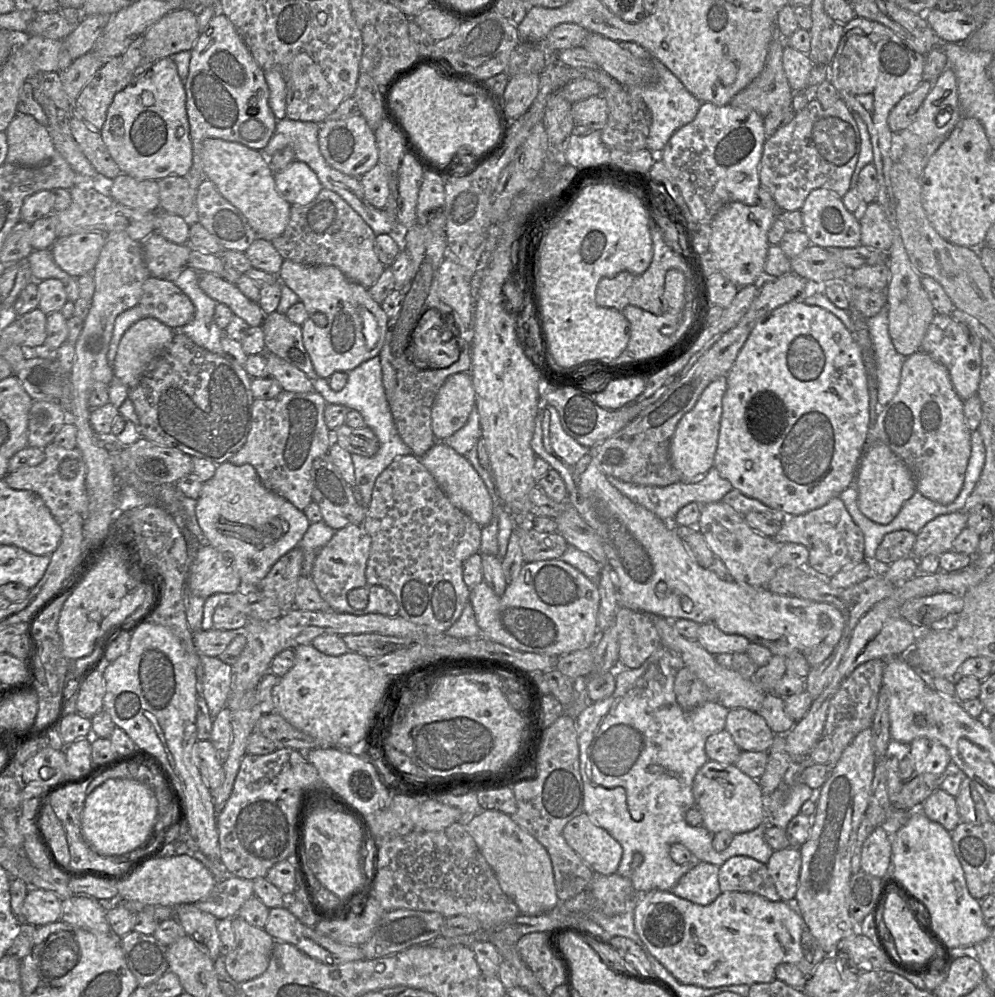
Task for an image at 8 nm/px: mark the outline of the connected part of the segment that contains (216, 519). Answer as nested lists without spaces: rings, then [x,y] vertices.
[[[229,461],[218,464],[214,476],[203,483],[196,500],[195,514],[206,543],[230,559],[241,580],[242,589],[256,589],[277,560],[298,546],[310,525],[304,511],[261,483],[252,465],[237,466]]]

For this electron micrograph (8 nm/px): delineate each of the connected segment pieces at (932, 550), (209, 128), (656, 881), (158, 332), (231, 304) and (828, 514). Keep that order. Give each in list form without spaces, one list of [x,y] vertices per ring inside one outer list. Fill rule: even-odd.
[[[966,511],[940,515],[928,522],[918,534],[912,550],[917,561],[927,555],[940,556],[952,551],[952,543],[967,527]]]
[[[219,11],[191,50],[189,74],[184,85],[193,144],[193,164],[187,177],[192,187],[198,190],[204,179],[201,149],[205,139],[220,138],[262,151],[272,138],[278,120],[269,106],[269,88],[264,70],[257,64],[232,22]]]
[[[660,645],[653,654],[638,668],[626,668],[619,672],[616,676],[616,687],[611,696],[599,701],[591,701],[586,690],[586,676],[578,676],[573,679],[574,700],[565,709],[565,713],[575,719],[577,740],[579,745],[580,757],[580,774],[583,782],[584,800],[583,809],[590,820],[597,826],[604,828],[613,838],[615,838],[623,848],[623,854],[616,873],[622,877],[629,878],[634,889],[638,893],[647,893],[653,890],[672,891],[683,875],[690,871],[697,862],[706,862],[714,864],[718,867],[723,865],[729,858],[733,856],[747,856],[753,858],[763,864],[767,864],[774,850],[767,844],[764,839],[764,832],[768,822],[761,824],[755,829],[735,834],[730,845],[723,851],[718,852],[712,845],[713,836],[703,825],[692,827],[685,821],[685,815],[692,807],[695,806],[695,799],[692,792],[693,780],[698,770],[708,761],[705,752],[705,743],[709,736],[725,729],[726,718],[729,709],[725,708],[718,702],[705,702],[690,711],[684,711],[676,701],[674,693],[674,680],[676,672],[668,665],[666,659],[666,651]],[[674,843],[684,845],[693,855],[695,861],[690,861],[686,864],[679,865],[673,861],[669,855],[670,846]],[[635,853],[640,853],[643,856],[643,862],[638,867],[632,867],[632,859]]]
[[[143,317],[123,334],[113,363],[114,377],[128,388],[138,384],[149,365],[168,347],[175,330],[152,317]]]
[[[199,272],[200,288],[217,303],[227,305],[234,315],[242,318],[249,326],[261,326],[265,314],[259,304],[247,298],[237,287],[223,277],[213,273]]]
[[[838,496],[805,514],[787,516],[773,539],[779,544],[795,543],[805,546],[809,553],[807,570],[826,580],[865,560],[863,533]]]

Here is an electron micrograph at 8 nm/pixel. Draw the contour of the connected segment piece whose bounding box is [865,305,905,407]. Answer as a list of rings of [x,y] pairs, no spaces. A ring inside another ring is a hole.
[[[887,305],[865,323],[873,343],[877,401],[883,407],[898,391],[905,358],[896,351],[890,338]]]

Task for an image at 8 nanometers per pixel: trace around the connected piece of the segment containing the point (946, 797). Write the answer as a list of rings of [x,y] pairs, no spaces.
[[[937,788],[926,798],[919,810],[925,816],[942,825],[948,832],[952,832],[961,821],[955,797]]]

